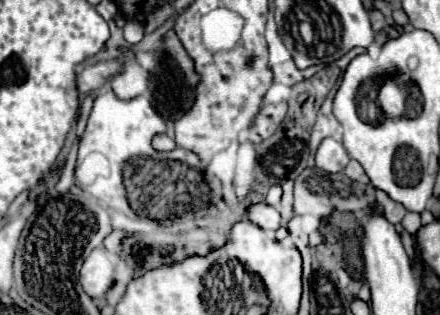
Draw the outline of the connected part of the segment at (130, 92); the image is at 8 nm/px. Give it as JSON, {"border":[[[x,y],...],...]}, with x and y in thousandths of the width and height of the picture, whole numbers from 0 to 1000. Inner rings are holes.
{"border":[[[282,159],[277,184],[277,229],[264,235],[250,254],[250,286],[273,311],[273,317],[300,317],[318,298],[327,298],[336,279],[336,254],[327,241],[327,222],[309,203],[305,171]]]}

